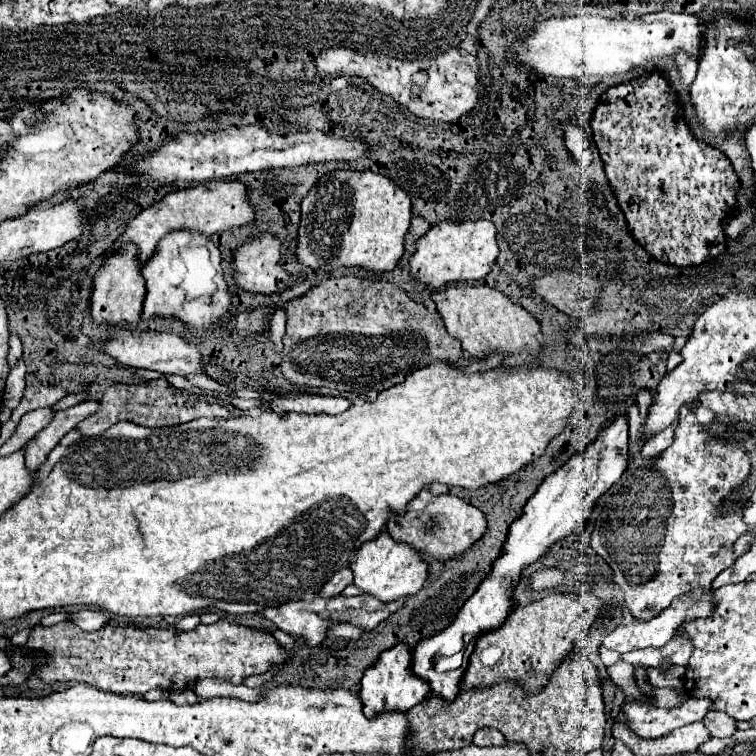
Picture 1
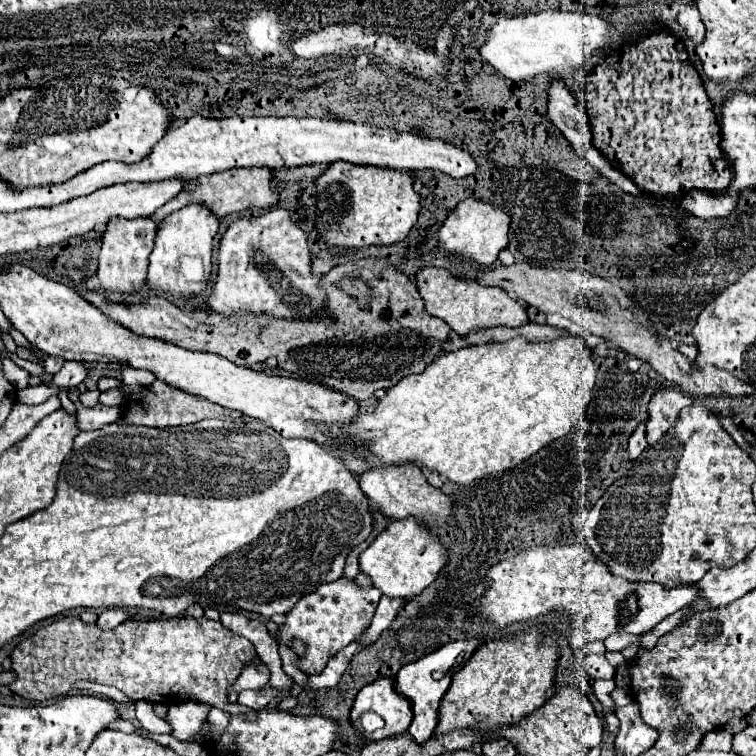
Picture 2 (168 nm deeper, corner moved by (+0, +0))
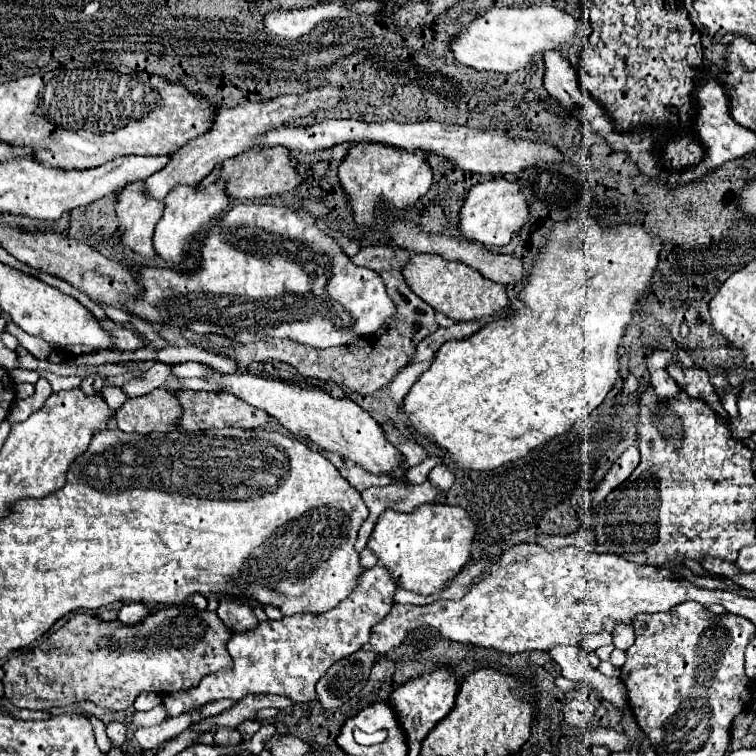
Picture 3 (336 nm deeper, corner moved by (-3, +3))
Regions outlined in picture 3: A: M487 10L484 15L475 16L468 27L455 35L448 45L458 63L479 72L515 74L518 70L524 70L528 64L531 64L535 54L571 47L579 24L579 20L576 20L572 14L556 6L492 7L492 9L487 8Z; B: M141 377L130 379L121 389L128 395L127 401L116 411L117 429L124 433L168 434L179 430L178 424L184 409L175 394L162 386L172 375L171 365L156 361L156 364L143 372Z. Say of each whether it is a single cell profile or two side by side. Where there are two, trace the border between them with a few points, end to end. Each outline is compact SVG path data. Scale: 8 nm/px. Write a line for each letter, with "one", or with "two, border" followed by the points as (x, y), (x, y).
A: one
B: two, border (161, 387), (159, 386), (146, 394), (128, 397)

